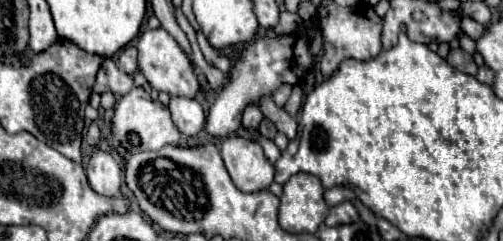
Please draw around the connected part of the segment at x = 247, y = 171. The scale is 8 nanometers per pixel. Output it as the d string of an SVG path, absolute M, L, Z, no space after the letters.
M230 135L222 141L220 153L234 185L244 193L256 193L268 189L274 181L274 165L264 157L258 143L238 135Z

